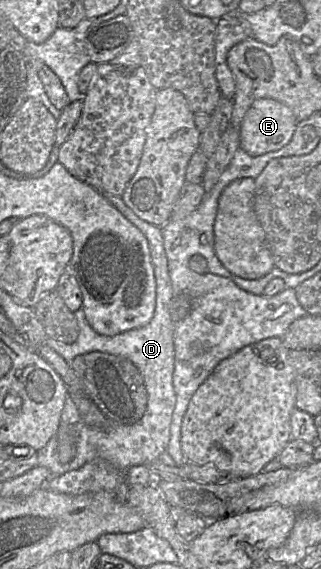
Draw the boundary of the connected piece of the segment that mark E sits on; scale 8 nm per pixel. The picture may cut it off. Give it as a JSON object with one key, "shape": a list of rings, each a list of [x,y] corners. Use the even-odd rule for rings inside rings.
{"shape":[[[270,98],[255,99],[238,129],[239,146],[251,156],[277,151],[290,141],[298,122],[283,103]]]}

